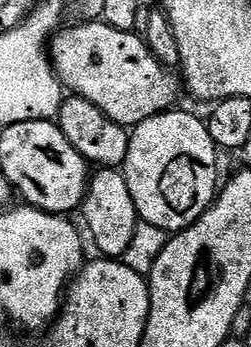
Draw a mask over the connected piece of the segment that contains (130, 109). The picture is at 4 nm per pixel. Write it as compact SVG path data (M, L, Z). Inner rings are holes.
M97 21L97 23L84 23L81 27L72 27L69 31L61 30L51 40L50 62L61 84L73 96L90 101L90 105L98 105L98 109L102 109L102 113L106 113L110 121L120 123L126 129L137 127L142 121L160 115L164 111L171 111L177 106L177 76L175 79L172 76L175 74L156 60L154 53L150 53L148 44L139 34L119 31L111 27L109 23Z

